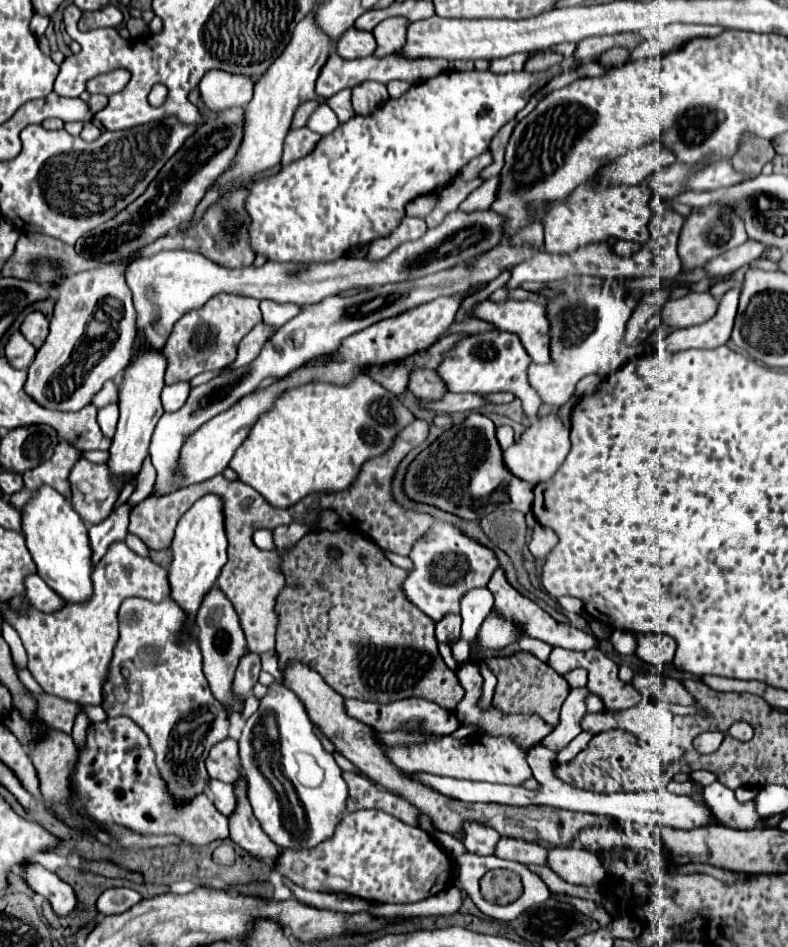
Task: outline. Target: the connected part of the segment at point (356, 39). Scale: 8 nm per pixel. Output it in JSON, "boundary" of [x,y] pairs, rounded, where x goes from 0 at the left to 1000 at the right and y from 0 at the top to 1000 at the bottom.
{"boundary":[[[442,30],[434,40],[429,40],[426,55],[434,61],[462,61],[472,59],[477,53],[477,42],[472,34],[462,34],[454,30]]]}

